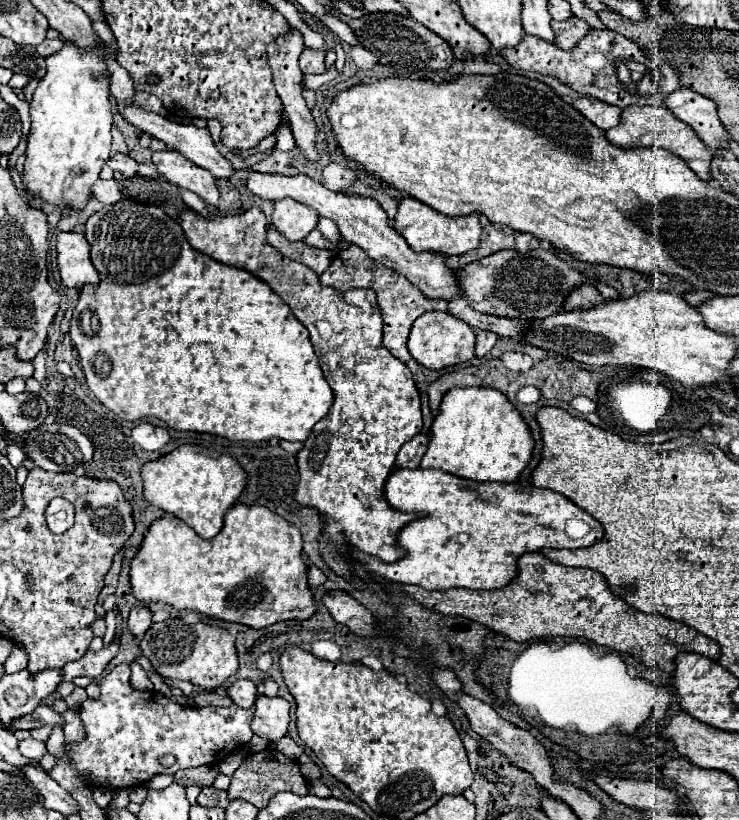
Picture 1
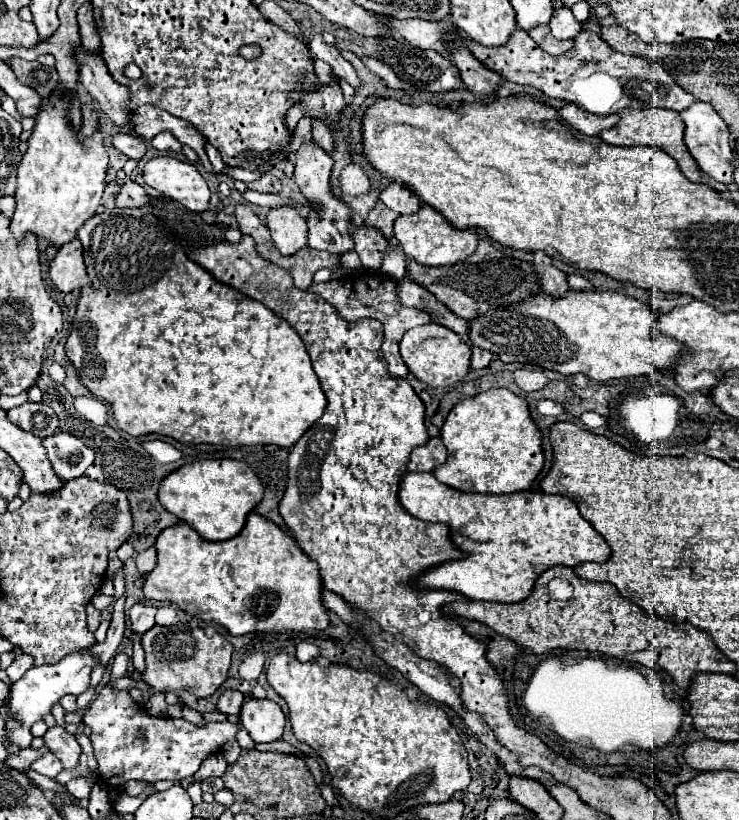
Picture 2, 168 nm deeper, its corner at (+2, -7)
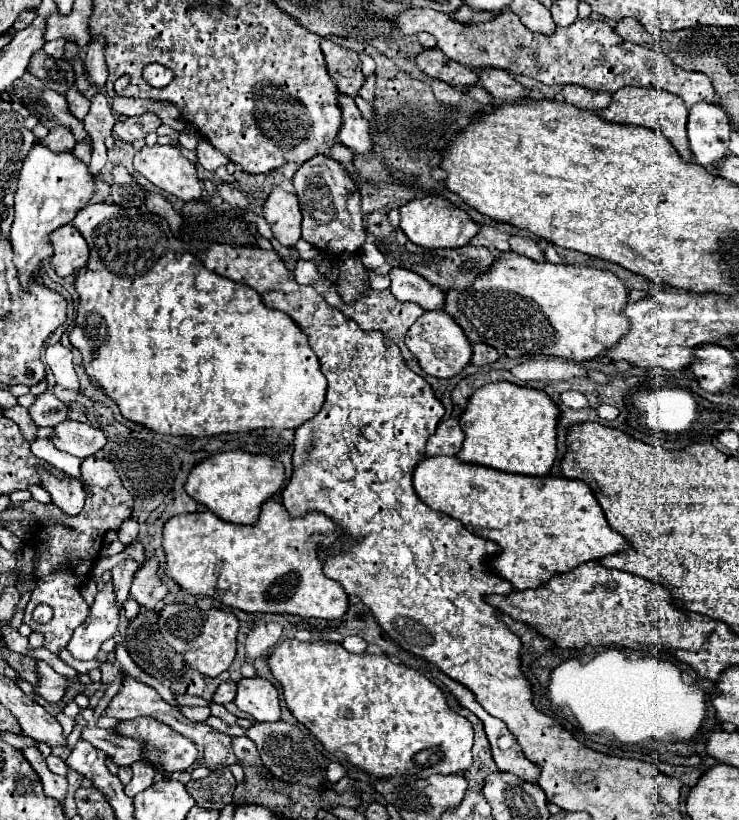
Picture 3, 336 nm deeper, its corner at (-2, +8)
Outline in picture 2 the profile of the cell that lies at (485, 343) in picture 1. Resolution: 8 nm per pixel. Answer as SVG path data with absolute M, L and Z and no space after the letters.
M478 347L472 349L472 369L484 369L490 365L492 359L494 359L494 355L490 351L484 351Z

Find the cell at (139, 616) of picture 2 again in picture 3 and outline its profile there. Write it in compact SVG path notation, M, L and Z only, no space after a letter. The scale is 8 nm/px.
M152 558L146 562L134 576L132 588L130 588L130 598L134 598L140 606L154 610L156 604L168 594L166 584L158 576L158 560Z

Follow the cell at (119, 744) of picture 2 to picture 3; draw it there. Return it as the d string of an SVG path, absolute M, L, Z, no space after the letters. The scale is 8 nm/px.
M152 716L120 720L112 730L120 736L140 740L144 760L150 764L162 764L166 772L186 770L198 758L198 746L190 738L174 732L168 724Z

